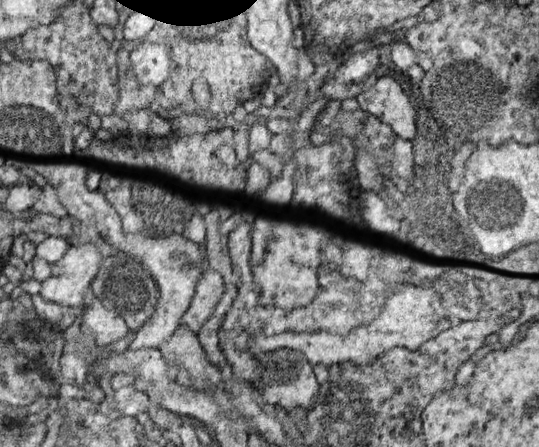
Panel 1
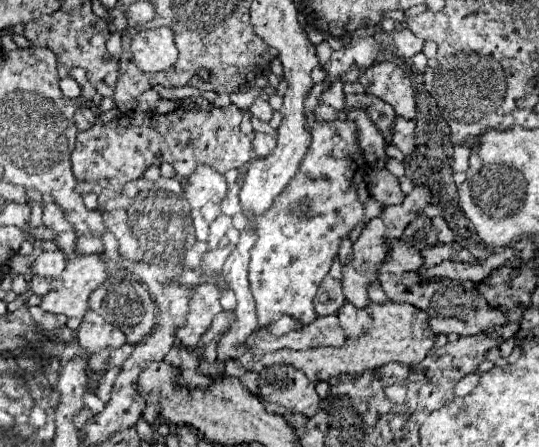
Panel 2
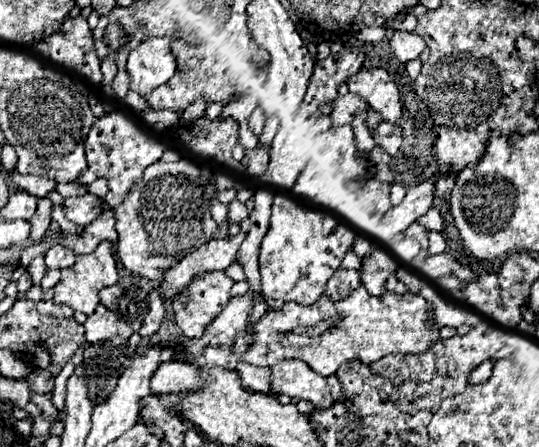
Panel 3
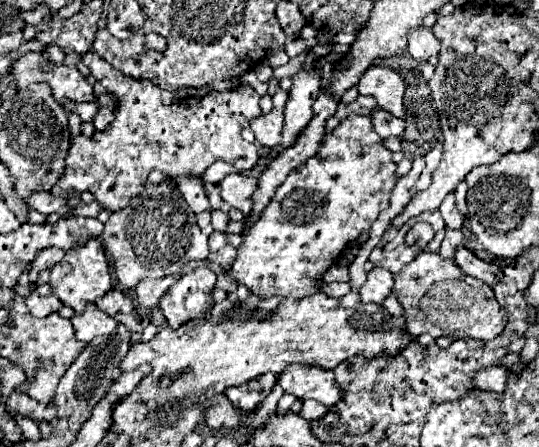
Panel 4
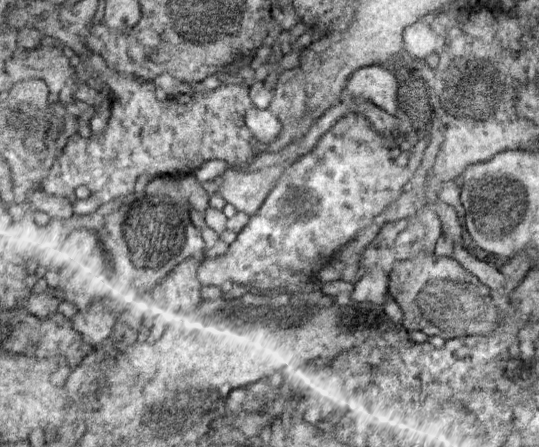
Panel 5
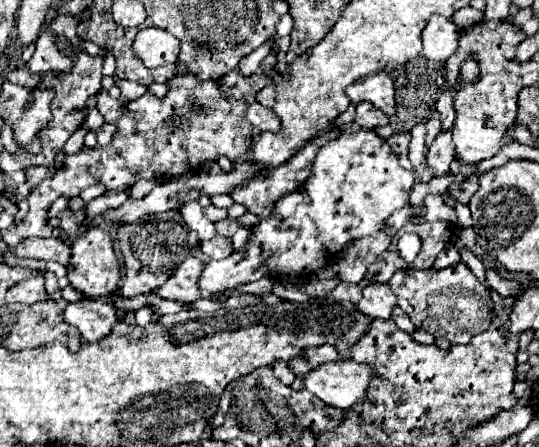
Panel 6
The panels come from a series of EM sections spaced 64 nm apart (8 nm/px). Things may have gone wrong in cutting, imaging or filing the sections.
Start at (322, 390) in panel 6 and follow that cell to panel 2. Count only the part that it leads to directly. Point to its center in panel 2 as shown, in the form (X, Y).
(284, 385)

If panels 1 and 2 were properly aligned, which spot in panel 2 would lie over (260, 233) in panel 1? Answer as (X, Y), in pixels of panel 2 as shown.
(255, 263)

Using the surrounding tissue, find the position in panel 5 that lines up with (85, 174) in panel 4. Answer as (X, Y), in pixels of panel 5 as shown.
(80, 171)

